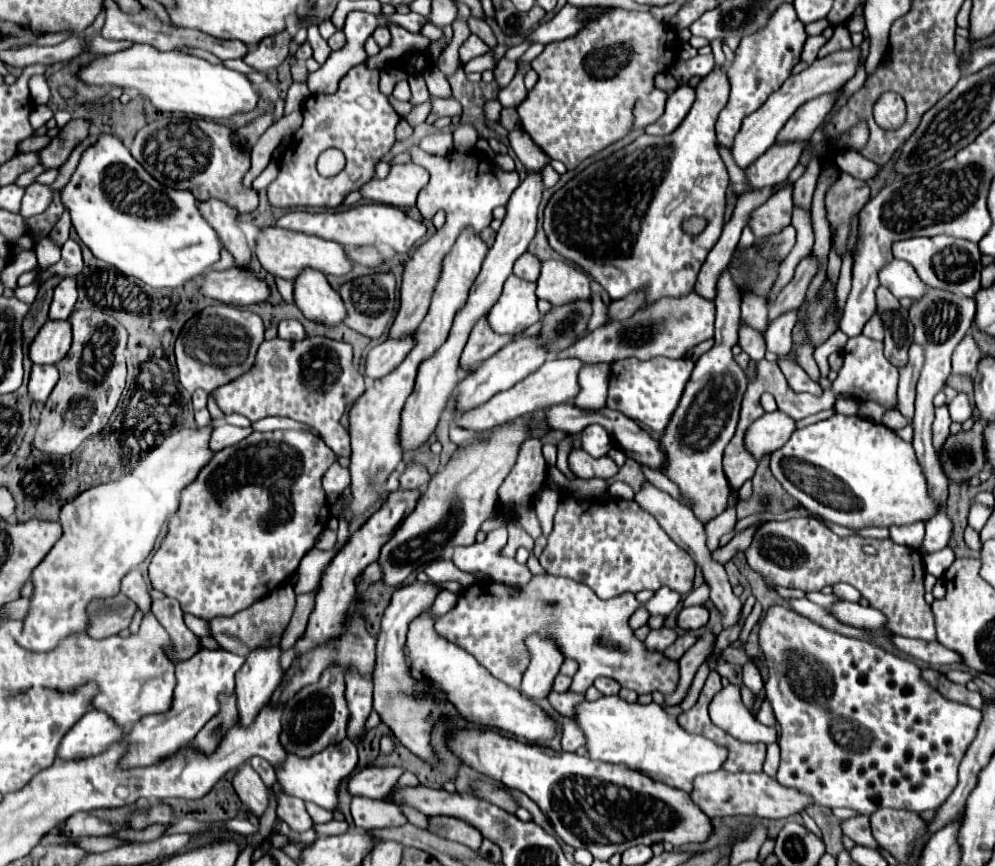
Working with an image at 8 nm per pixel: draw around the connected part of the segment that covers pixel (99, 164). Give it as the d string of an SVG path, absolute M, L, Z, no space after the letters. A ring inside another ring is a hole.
M99 134L97 142L89 146L71 182L61 190L63 206L69 208L73 226L85 246L91 248L93 256L113 264L127 276L135 276L151 288L183 288L187 282L203 278L215 262L219 262L221 240L209 222L201 216L197 200L181 190L171 190L161 186L121 144L119 138L111 134Z

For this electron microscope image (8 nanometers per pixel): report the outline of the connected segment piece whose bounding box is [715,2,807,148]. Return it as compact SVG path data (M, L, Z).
M789 2L779 4L767 18L767 24L755 34L745 36L735 51L735 62L731 64L727 76L731 82L731 96L727 106L721 110L717 120L717 140L729 148L741 120L765 104L771 92L779 90L781 84L791 76L791 68L797 64L797 56L805 44L805 26L797 20L795 8Z

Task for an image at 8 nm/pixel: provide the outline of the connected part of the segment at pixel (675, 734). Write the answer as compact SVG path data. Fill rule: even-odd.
M601 696L597 702L583 702L573 720L585 730L591 760L627 764L637 772L645 772L653 780L661 780L687 792L693 790L693 780L699 774L717 772L727 760L727 750L723 746L705 736L685 732L677 718L669 716L655 702L643 706L639 702L629 704L619 696Z

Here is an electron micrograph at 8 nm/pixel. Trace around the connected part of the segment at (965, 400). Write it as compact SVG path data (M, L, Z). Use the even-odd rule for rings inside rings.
M965 392L957 394L955 400L949 402L949 412L951 412L951 420L955 420L955 422L965 422L965 420L971 416L971 412L973 412L969 394L965 394Z

